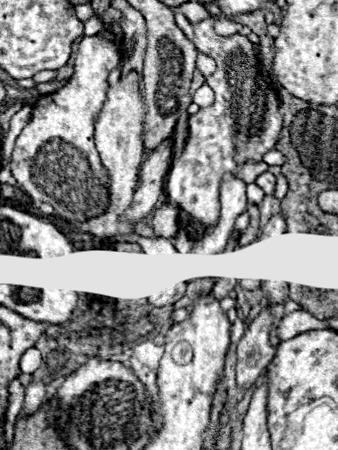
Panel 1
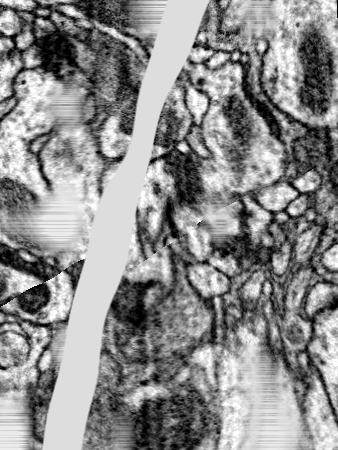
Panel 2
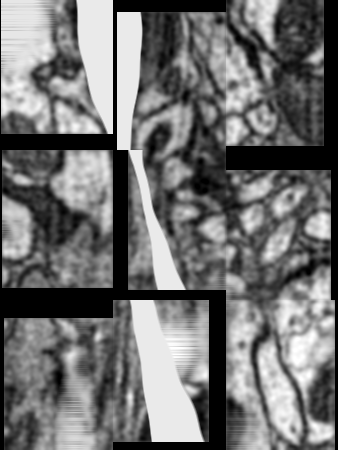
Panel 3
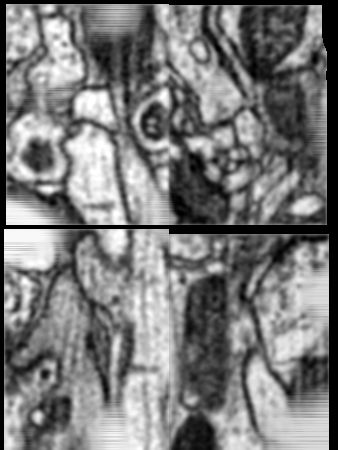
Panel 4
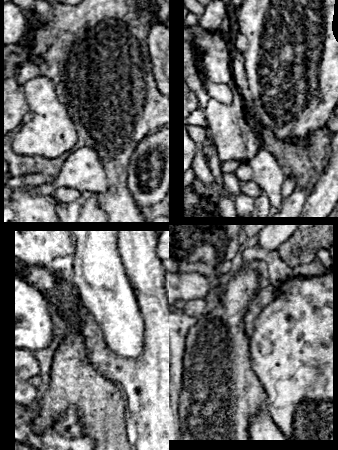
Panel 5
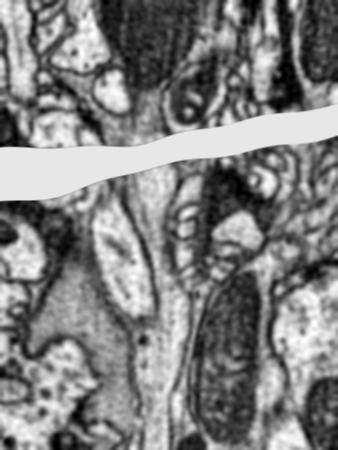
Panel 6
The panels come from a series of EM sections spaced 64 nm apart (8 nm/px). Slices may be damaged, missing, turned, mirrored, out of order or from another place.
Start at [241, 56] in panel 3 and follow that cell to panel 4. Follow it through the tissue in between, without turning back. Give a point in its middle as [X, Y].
[174, 18]

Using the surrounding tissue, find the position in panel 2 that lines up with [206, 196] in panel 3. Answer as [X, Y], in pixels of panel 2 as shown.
[232, 263]

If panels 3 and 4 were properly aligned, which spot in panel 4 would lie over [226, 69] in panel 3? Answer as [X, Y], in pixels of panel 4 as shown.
[206, 77]

